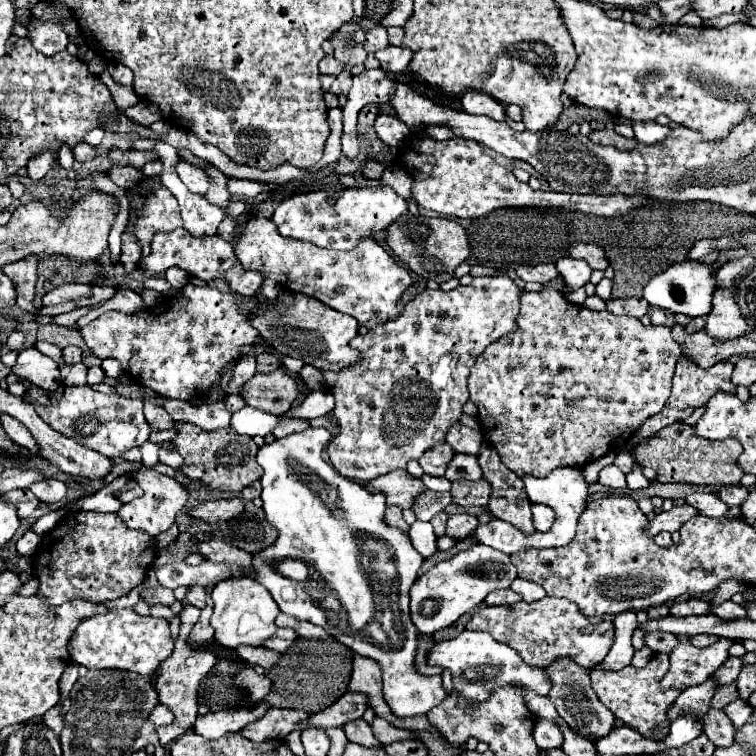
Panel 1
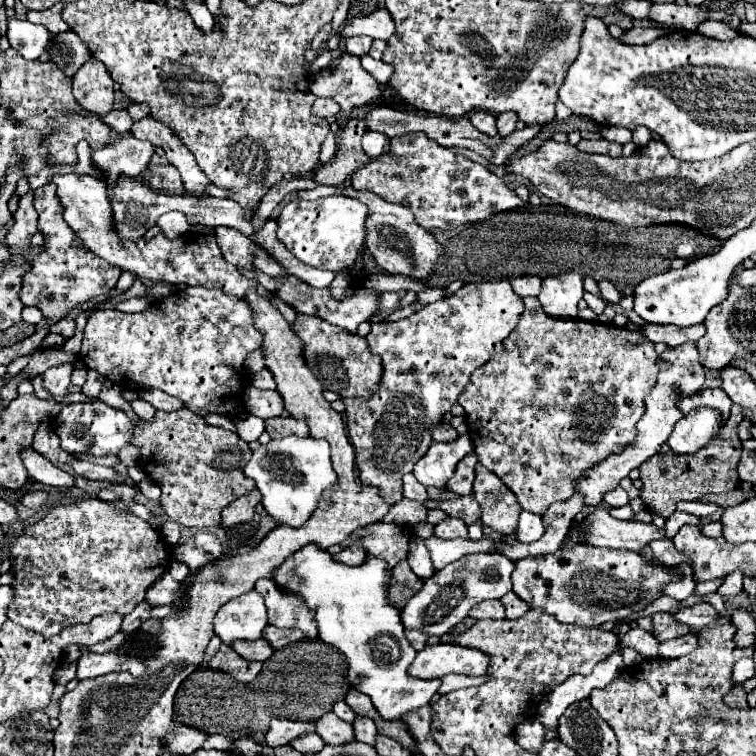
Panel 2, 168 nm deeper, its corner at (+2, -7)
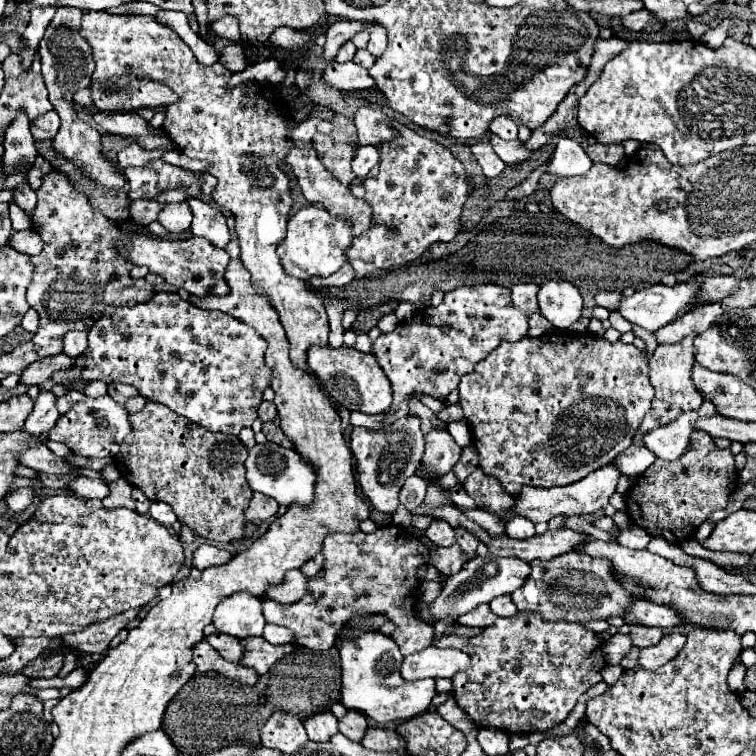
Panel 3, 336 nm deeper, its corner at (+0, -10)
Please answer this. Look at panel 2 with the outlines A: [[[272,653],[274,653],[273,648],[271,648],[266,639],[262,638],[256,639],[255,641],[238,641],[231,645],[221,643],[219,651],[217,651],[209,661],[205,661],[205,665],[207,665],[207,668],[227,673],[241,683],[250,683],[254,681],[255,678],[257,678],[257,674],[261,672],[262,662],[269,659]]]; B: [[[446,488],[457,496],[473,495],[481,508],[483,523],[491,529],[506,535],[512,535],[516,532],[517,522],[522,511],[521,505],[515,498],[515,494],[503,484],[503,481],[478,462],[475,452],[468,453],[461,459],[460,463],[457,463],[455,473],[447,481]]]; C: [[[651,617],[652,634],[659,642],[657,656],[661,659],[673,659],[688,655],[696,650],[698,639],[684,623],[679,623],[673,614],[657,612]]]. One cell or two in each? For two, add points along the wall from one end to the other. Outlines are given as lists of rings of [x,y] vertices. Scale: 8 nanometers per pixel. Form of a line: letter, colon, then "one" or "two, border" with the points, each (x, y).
A: two, border (231, 645), (239, 655), (247, 660), (261, 662)
B: two, border (477, 461), (472, 480), (472, 494)
C: two, border (689, 632), (674, 638), (659, 644)

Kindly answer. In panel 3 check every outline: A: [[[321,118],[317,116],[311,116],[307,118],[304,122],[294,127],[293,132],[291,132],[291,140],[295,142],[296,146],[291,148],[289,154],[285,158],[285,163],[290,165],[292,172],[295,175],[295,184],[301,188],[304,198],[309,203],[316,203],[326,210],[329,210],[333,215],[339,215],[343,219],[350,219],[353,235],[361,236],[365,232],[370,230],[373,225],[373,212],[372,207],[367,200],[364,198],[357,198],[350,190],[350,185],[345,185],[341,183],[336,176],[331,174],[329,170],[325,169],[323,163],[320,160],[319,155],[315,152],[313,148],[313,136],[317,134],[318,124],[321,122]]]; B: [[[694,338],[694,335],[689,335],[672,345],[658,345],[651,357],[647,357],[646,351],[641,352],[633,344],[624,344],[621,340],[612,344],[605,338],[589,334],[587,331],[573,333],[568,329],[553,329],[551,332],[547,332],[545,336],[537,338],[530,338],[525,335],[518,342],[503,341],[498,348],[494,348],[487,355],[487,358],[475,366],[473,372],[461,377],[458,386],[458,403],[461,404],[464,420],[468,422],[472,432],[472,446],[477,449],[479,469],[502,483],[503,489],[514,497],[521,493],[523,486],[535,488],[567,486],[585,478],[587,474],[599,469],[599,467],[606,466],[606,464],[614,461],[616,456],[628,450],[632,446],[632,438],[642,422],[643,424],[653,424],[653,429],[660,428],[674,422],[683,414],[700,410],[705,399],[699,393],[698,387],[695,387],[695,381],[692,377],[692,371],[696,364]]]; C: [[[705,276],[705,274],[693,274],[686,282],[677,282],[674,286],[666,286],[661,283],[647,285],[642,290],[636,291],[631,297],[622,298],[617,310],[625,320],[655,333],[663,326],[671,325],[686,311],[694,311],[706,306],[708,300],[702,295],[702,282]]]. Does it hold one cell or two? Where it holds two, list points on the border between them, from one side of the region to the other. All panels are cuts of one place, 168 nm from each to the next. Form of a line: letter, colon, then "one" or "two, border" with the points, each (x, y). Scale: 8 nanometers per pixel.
A: one
B: two, border (650, 357), (648, 373), (653, 396), (650, 407), (642, 418), (643, 421)
C: one

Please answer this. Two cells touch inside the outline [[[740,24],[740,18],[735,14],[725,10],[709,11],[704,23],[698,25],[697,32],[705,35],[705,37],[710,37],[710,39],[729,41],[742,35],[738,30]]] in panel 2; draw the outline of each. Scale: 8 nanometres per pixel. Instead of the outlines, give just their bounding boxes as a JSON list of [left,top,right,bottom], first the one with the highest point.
[[705,10,741,31],[697,20,742,41]]

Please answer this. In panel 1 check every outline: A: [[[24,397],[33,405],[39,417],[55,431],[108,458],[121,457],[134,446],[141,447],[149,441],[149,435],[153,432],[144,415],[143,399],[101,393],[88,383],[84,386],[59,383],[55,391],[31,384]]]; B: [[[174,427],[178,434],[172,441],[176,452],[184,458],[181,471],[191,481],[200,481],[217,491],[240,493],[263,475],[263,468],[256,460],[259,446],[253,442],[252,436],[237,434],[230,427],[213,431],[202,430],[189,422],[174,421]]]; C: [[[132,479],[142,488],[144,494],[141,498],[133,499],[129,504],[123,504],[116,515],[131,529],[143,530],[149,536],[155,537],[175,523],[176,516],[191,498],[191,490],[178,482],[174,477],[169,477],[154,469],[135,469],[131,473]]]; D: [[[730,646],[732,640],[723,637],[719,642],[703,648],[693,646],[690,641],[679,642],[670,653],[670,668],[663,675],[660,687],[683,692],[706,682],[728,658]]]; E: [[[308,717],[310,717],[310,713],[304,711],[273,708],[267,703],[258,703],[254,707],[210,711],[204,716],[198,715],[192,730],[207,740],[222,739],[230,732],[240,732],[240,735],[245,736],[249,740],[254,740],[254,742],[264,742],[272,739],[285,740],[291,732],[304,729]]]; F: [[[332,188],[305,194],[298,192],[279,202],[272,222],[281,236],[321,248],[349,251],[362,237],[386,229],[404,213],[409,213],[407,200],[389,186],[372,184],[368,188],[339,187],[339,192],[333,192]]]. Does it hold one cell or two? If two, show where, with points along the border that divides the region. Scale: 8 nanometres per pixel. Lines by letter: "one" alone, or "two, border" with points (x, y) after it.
A: one
B: one
C: one
D: one
E: two, border (272, 707), (260, 718), (247, 723), (240, 731)
F: one

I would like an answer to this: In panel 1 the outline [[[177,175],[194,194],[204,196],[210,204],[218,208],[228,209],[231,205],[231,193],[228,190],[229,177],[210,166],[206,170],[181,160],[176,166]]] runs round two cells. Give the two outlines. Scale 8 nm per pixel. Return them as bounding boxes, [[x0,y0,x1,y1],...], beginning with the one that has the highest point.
[[176,160,211,196],[204,166,232,209]]

